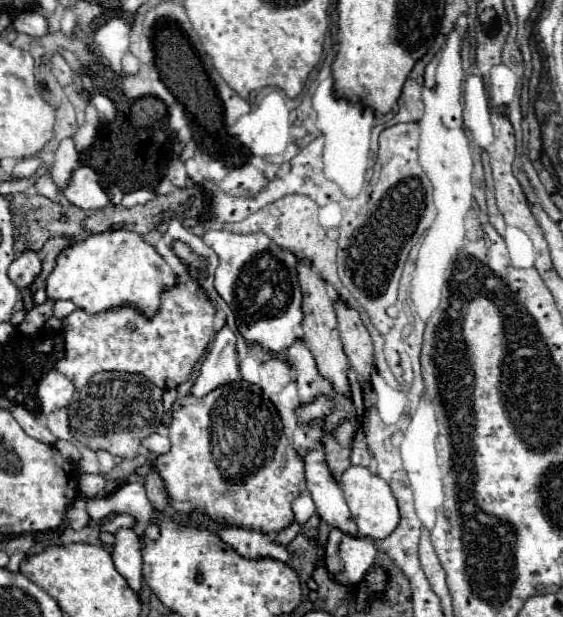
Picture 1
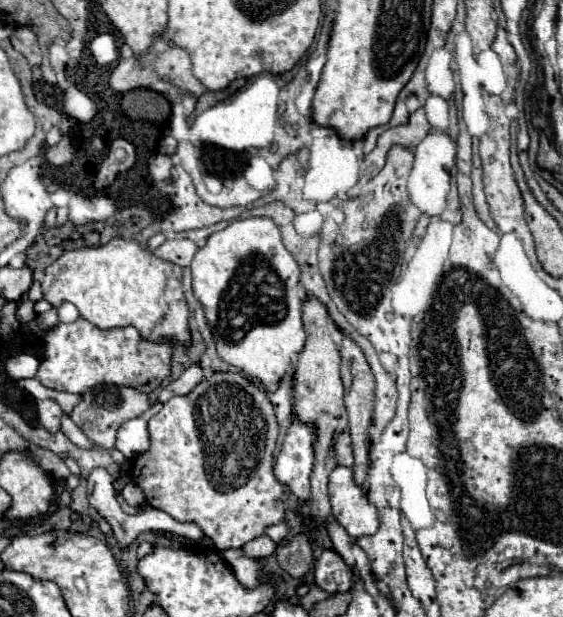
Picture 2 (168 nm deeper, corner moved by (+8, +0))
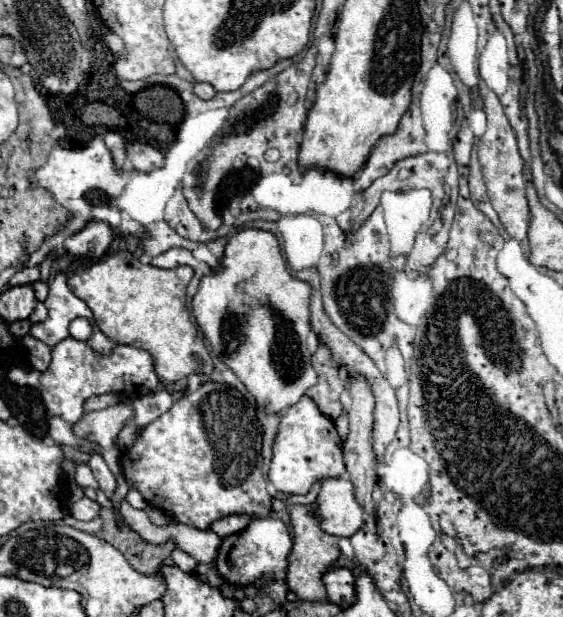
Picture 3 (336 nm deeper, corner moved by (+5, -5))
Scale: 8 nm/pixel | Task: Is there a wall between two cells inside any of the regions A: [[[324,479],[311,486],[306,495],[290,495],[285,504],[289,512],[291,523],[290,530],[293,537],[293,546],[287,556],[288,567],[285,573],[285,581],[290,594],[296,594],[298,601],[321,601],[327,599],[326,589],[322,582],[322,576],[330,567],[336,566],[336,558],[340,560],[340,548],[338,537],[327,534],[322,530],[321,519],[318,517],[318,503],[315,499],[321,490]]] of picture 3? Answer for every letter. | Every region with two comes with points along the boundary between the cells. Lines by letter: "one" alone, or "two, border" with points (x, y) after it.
A: two, border (314, 501), (308, 503), (294, 502), (287, 506)

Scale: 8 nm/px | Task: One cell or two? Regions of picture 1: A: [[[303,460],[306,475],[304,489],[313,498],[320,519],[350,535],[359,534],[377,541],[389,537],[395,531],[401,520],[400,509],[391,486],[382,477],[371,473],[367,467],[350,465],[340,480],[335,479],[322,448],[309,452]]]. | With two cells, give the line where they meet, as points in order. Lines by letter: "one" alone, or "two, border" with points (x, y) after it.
A: two, border (338, 480), (348, 511), (356, 524), (358, 533)

